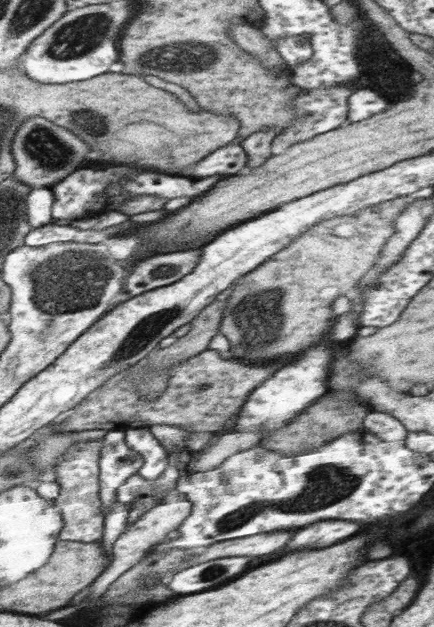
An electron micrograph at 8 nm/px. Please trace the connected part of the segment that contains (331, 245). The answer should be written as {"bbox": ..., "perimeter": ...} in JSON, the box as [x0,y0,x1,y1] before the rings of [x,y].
{"bbox":[219,195,413,364],"perimeter":[[[410,195],[394,198],[393,201],[358,210],[356,214],[330,218],[320,225],[313,225],[312,229],[306,230],[296,238],[298,242],[294,240],[292,244],[286,246],[286,250],[271,257],[252,273],[246,273],[241,277],[232,286],[233,290],[226,300],[226,308],[223,310],[219,327],[228,341],[234,342],[234,346],[231,344],[232,354],[228,354],[227,358],[257,364],[278,362],[278,358],[290,358],[290,354],[298,354],[314,344],[320,344],[326,336],[326,332],[320,330],[330,330],[334,322],[330,302],[338,296],[350,296],[353,293],[365,274],[376,265],[378,258],[381,258],[384,246],[397,232],[396,220],[413,201]]]}

